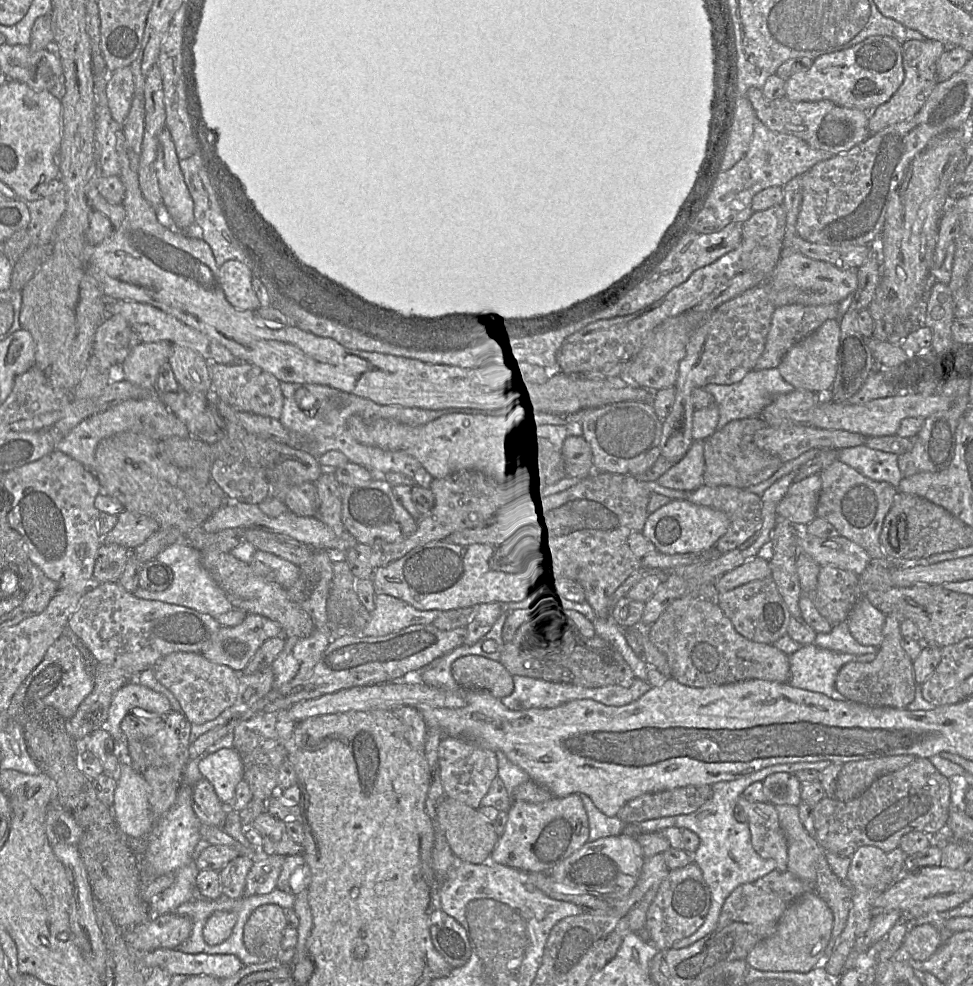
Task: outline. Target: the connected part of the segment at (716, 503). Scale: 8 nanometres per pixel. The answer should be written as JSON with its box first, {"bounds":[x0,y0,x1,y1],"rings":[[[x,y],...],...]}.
{"bounds":[684,484,762,555],"rings":[[[703,484],[693,491],[689,491],[684,499],[696,505],[707,506],[714,510],[721,511],[730,520],[730,526],[715,544],[714,548],[719,555],[725,554],[746,542],[762,524],[762,502],[761,497],[747,489],[733,486],[707,486]]]}

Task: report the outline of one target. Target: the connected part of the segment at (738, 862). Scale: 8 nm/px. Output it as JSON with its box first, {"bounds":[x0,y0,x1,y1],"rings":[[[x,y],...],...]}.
{"bounds":[638,761,831,949],"rings":[[[830,761],[797,762],[772,765],[755,773],[745,775],[731,781],[721,781],[711,785],[712,796],[695,812],[686,815],[668,816],[638,823],[641,833],[659,832],[668,827],[688,829],[698,835],[700,844],[691,855],[702,871],[703,878],[711,893],[711,905],[704,923],[700,928],[687,938],[672,945],[672,948],[681,949],[692,945],[696,941],[710,934],[719,920],[721,908],[725,899],[739,885],[754,882],[777,869],[774,859],[763,859],[754,850],[751,843],[751,832],[748,823],[741,823],[734,817],[734,808],[743,791],[752,783],[763,781],[775,772],[796,773],[799,770],[822,771],[831,764]]]}

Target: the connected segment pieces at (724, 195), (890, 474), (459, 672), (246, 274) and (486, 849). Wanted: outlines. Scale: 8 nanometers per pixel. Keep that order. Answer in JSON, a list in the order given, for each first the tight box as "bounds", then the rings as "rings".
[{"bounds":[691,116,833,234],"rings":[[[756,116],[749,150],[730,170],[719,173],[704,209],[691,225],[692,231],[710,234],[722,230],[730,223],[744,223],[754,213],[752,200],[757,193],[773,186],[783,188],[815,164],[833,156],[830,152],[812,148],[796,136],[770,130]]]},{"bounds":[838,445,902,489],"rings":[[[859,445],[838,451],[838,459],[864,476],[878,482],[887,482],[897,489],[902,479],[898,455]]]},{"bounds":[451,655,514,699],"rings":[[[479,655],[462,656],[453,662],[451,673],[460,687],[487,690],[499,699],[514,690],[513,675],[499,660]]]},{"bounds":[219,260,259,311],"rings":[[[228,260],[219,267],[221,288],[227,301],[238,310],[256,311],[259,300],[252,288],[252,273],[246,265]]]},{"bounds":[436,796,499,864],"rings":[[[447,796],[436,805],[436,828],[445,835],[457,859],[472,864],[489,861],[499,838],[495,833],[493,823],[485,818],[478,809]]]}]

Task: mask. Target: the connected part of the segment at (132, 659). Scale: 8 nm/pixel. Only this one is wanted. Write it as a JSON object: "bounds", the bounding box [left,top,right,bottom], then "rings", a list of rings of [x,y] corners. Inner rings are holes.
{"bounds":[68,582,221,675],"rings":[[[118,582],[92,584],[84,592],[78,609],[75,611],[75,613],[73,613],[73,615],[70,617],[68,621],[68,628],[77,636],[77,638],[86,648],[89,656],[95,663],[103,663],[106,665],[114,666],[116,668],[124,669],[133,675],[139,675],[144,670],[153,668],[163,657],[171,653],[184,652],[184,653],[202,654],[215,641],[220,627],[221,625],[213,617],[207,614],[200,613],[194,609],[174,604],[168,604],[160,601],[149,601],[149,600],[138,599],[137,597],[135,597],[134,594],[125,591],[122,588],[122,586],[118,584]]]}

